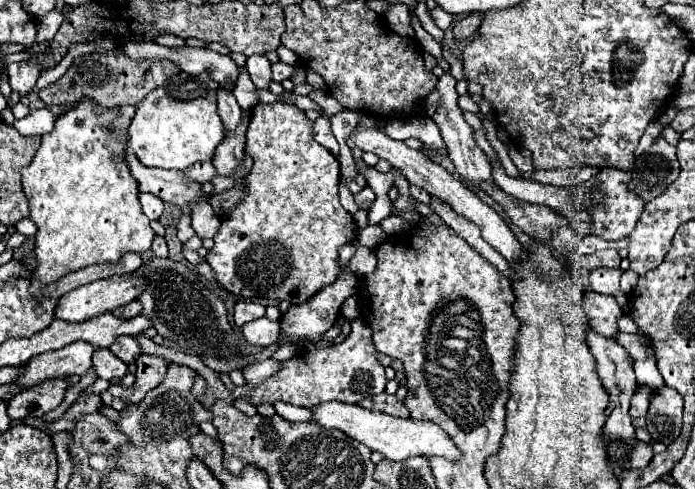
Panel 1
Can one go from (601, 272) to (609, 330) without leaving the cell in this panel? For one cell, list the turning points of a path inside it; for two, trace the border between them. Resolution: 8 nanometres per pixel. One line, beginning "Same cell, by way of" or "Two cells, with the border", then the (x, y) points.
Two cells, with the border (588, 288), (597, 291), (601, 294), (605, 293), (608, 295), (615, 295), (618, 305), (621, 308)

